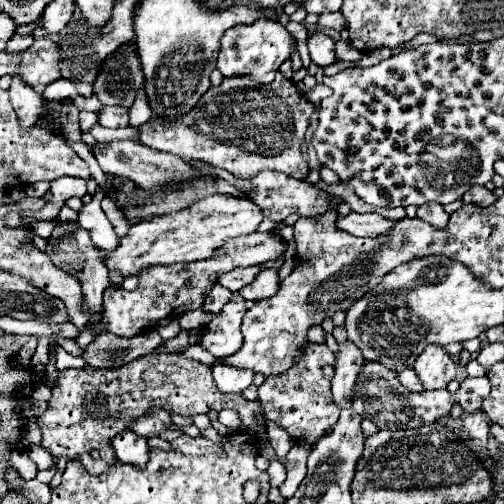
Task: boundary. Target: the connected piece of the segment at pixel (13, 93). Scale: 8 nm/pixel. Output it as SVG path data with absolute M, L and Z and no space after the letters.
M11 76L9 96L11 96L13 108L15 108L17 116L21 118L23 126L31 126L41 118L41 114L43 114L43 98L39 98L35 94L35 90L31 90L19 76Z

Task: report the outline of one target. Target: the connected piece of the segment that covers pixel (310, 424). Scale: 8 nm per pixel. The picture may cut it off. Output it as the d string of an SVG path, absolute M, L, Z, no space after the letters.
M309 342L307 350L295 360L295 366L291 366L287 374L271 376L259 386L259 402L267 420L287 430L295 442L307 442L313 446L323 434L331 432L331 426L339 420L339 408L331 398L333 370L335 354L327 346Z

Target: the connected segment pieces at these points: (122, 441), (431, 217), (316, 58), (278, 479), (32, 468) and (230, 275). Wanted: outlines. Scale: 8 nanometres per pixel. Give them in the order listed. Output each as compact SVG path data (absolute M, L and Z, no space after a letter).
M125 430L123 434L117 434L111 440L111 444L115 448L115 454L117 454L117 460L119 462L125 462L125 464L143 468L147 464L147 460L149 460L147 440L145 438L139 438L131 430Z
M423 204L417 208L417 218L435 226L435 228L445 228L447 226L447 220L449 220L449 214L443 210L441 204Z
M313 32L307 38L311 60L319 66L329 66L335 62L335 40L325 32Z
M277 458L269 460L267 472L271 476L271 486L281 486L283 484L283 480L285 480L285 466Z
M11 454L11 464L25 480L33 480L37 474L37 466L25 454Z
M249 266L249 268L235 268L235 270L231 270L231 272L227 272L227 274L223 274L223 276L219 276L219 284L223 284L225 288L229 288L229 290L233 290L233 292L237 292L237 290L241 290L243 286L247 286L257 274L261 272L261 266Z

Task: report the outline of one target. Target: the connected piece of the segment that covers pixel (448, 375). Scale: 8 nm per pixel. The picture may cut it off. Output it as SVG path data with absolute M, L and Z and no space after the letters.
M427 346L427 350L417 356L413 368L423 384L423 390L447 388L457 374L457 364L453 364L441 346Z

